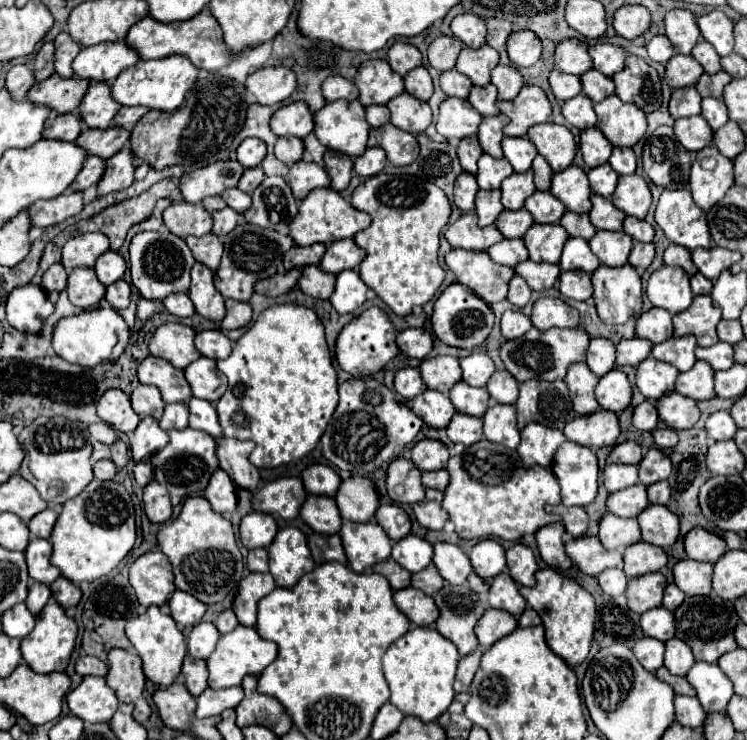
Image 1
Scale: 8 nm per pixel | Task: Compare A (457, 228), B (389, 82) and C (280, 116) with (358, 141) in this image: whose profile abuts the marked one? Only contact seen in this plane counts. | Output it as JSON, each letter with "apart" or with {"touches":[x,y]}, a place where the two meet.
{"A":"apart","B":{"touches":[360,103]},"C":{"touches":[313,122]}}

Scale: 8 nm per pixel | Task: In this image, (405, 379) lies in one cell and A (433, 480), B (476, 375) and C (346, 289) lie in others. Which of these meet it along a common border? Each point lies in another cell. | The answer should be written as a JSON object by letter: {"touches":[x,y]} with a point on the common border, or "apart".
{"A":"apart","B":"apart","C":"apart"}

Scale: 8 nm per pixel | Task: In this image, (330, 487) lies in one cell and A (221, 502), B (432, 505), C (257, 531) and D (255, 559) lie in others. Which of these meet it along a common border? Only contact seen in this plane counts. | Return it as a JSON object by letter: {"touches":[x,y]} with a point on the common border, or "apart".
{"A":"apart","B":"apart","C":"apart","D":"apart"}

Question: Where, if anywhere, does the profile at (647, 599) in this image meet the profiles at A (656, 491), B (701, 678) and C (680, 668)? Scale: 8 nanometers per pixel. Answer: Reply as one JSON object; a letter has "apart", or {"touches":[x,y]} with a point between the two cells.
{"A":"apart","B":"apart","C":"apart"}

